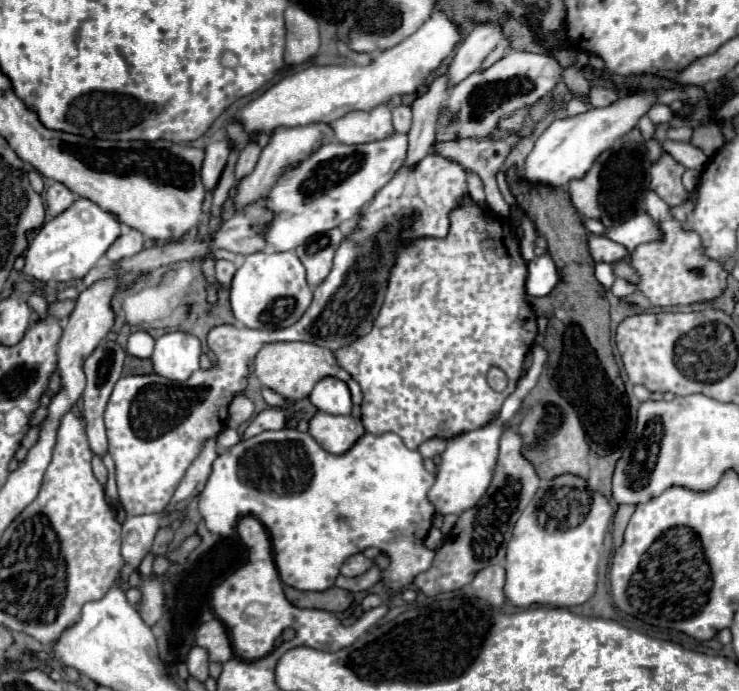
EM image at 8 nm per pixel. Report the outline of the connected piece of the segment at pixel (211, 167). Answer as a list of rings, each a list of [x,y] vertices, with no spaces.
[[[227,138],[211,142],[205,148],[205,162],[203,162],[201,178],[203,178],[203,184],[205,184],[207,190],[213,190],[217,186],[219,176],[221,176],[221,172],[225,168],[229,152],[231,152],[231,144],[229,144]]]

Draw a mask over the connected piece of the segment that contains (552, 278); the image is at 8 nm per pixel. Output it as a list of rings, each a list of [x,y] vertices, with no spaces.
[[[549,252],[535,256],[529,262],[529,278],[527,278],[527,294],[529,296],[533,296],[533,298],[547,296],[555,288],[557,280],[559,280],[559,274],[557,274],[555,262],[549,256]]]

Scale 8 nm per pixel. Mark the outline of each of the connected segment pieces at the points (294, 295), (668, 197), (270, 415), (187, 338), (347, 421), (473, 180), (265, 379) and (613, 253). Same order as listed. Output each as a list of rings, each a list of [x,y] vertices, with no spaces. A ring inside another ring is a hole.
[[[255,252],[233,276],[231,308],[235,320],[255,330],[277,330],[295,324],[313,300],[313,288],[307,284],[305,266],[295,252]]]
[[[667,152],[651,166],[651,190],[655,190],[669,206],[677,206],[687,198],[687,190],[681,182],[685,166],[675,162]]]
[[[267,408],[263,412],[259,412],[255,416],[255,420],[251,420],[251,424],[247,426],[247,430],[243,432],[243,440],[257,436],[265,430],[281,430],[285,426],[285,418],[287,418],[287,410],[279,410],[279,408]]]
[[[171,332],[155,340],[153,370],[169,380],[187,380],[199,368],[201,344],[193,334]]]
[[[317,412],[309,420],[309,434],[331,454],[347,452],[363,436],[363,432],[363,422],[353,416],[331,416]]]
[[[465,170],[465,174],[467,174],[471,198],[473,198],[475,202],[479,202],[479,204],[485,204],[485,192],[483,192],[483,182],[481,182],[481,178],[479,178],[475,172],[471,172],[471,170]]]
[[[273,342],[273,344],[265,344],[257,358],[255,358],[255,374],[261,380],[261,384],[265,388],[271,388],[275,392],[279,392],[281,396],[289,398],[289,400],[303,400],[311,394],[313,386],[325,378],[325,376],[333,376],[339,378],[343,382],[347,382],[351,376],[337,366],[335,356],[329,348],[317,346],[317,344],[309,344],[309,342]]]
[[[597,234],[589,236],[589,252],[595,262],[617,262],[627,254],[627,250],[621,244]]]

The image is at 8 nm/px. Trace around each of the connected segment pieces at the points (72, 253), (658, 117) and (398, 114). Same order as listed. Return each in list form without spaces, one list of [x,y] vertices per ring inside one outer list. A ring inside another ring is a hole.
[[[79,198],[63,214],[45,222],[43,228],[35,234],[25,252],[23,274],[45,282],[81,280],[95,266],[95,262],[107,252],[113,240],[117,240],[119,234],[121,226],[113,214],[101,210],[95,202],[87,198]]]
[[[656,103],[651,107],[647,116],[651,118],[653,124],[667,124],[673,118],[673,112],[668,105]]]
[[[397,106],[393,108],[393,126],[395,132],[407,134],[411,128],[411,108],[409,106]]]

